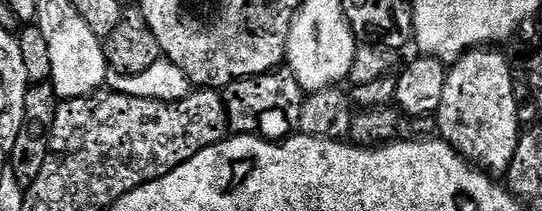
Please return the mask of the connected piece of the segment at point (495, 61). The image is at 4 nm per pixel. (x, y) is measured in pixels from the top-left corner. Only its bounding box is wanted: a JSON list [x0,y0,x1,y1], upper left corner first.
[434,47,522,175]

